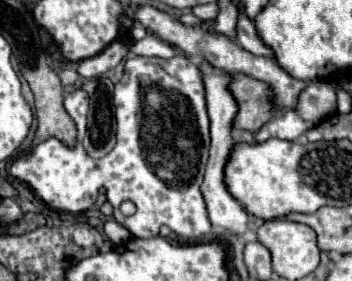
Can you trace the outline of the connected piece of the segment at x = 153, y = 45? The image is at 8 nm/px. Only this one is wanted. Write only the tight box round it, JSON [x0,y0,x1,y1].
[130,35,176,59]

